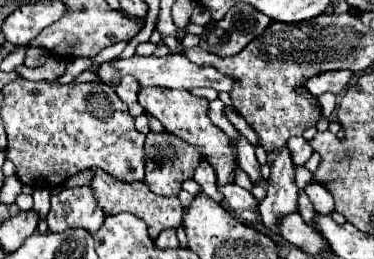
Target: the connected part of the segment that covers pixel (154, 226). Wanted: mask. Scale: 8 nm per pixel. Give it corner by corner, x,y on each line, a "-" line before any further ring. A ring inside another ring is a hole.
93,168
93,172
95,172
95,178
91,182
91,188
95,190
95,198
97,198
99,206
105,210
107,216
115,216
119,212
131,212
131,214
139,216
141,220
147,222
151,238
157,238
159,232
165,230
165,228
181,226
183,206
181,206
177,196
163,198
163,196
157,196
157,194
149,192
149,188
143,182
131,182
131,184
129,182
119,182
119,180
115,180
113,176
109,176
107,172
103,172
99,168

